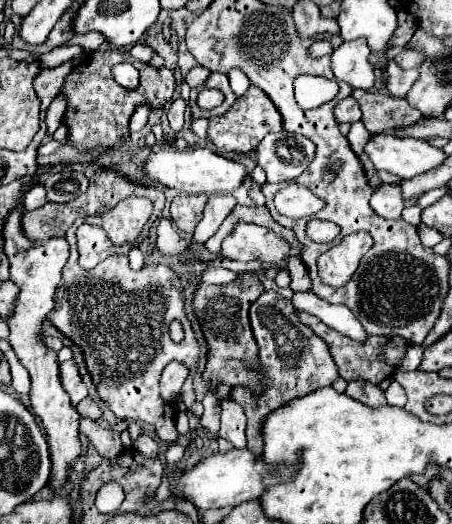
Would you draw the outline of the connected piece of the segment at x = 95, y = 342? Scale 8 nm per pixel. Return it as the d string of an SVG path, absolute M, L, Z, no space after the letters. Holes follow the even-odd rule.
M84 219L74 223L68 233L66 241L70 243L70 259L62 269L62 281L56 291L56 307L52 309L48 321L54 323L66 337L70 337L76 345L82 347L86 365L92 373L92 379L98 387L100 399L110 405L110 409L120 419L140 419L150 425L154 425L158 439L164 443L172 443L178 439L176 427L174 427L174 411L170 405L166 405L160 397L158 381L162 375L162 369L170 361L178 361L188 369L194 369L198 363L198 343L194 339L190 321L184 315L184 303L182 303L182 289L178 281L178 273L164 265L150 265L146 263L142 271L132 271L128 265L128 257L108 257L98 267L86 271L78 265L78 251L76 251L76 229L82 225ZM180 321L184 327L184 341L176 343L170 339L170 323Z

